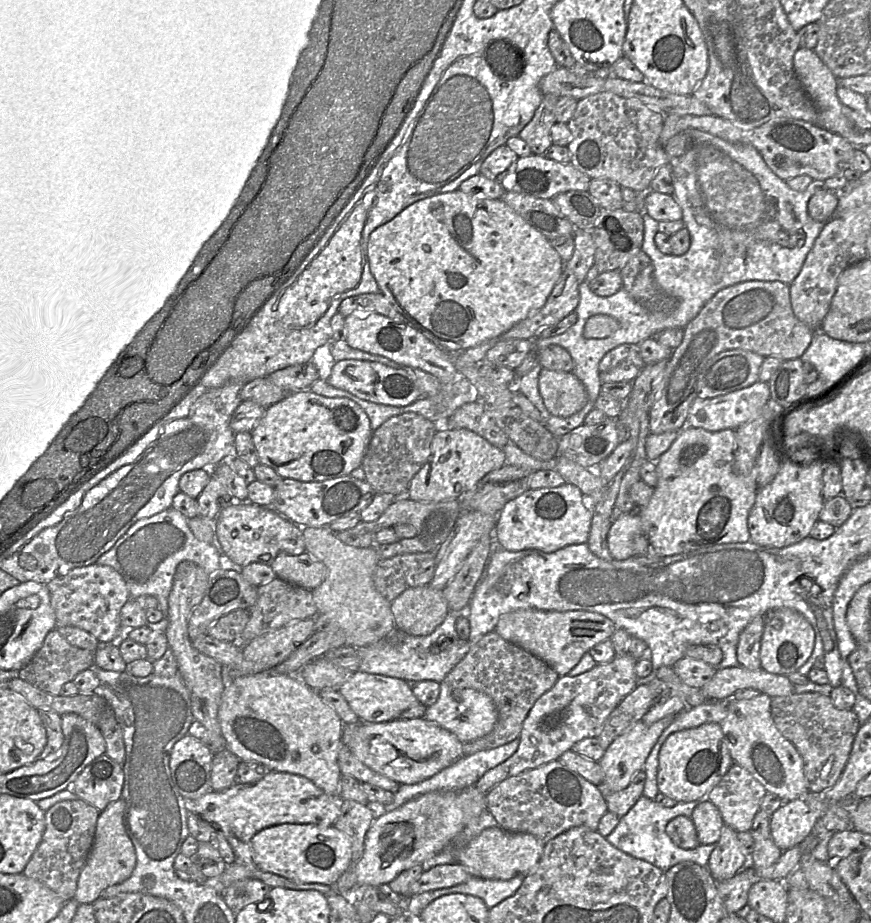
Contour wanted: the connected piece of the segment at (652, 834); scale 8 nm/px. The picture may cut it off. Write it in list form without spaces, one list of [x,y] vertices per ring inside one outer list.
[[[642,795],[637,803],[620,818],[615,829],[605,838],[622,852],[649,862],[664,872],[672,866],[686,861],[707,867],[716,844],[700,844],[693,849],[683,849],[677,846],[666,833],[666,826],[672,819],[680,815],[691,817],[693,810],[700,802],[701,800],[678,802],[673,807],[664,807],[654,799]]]

